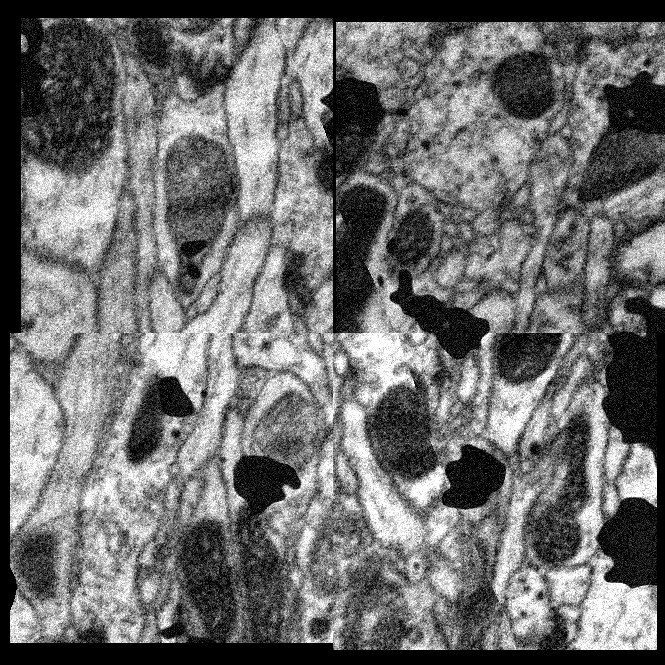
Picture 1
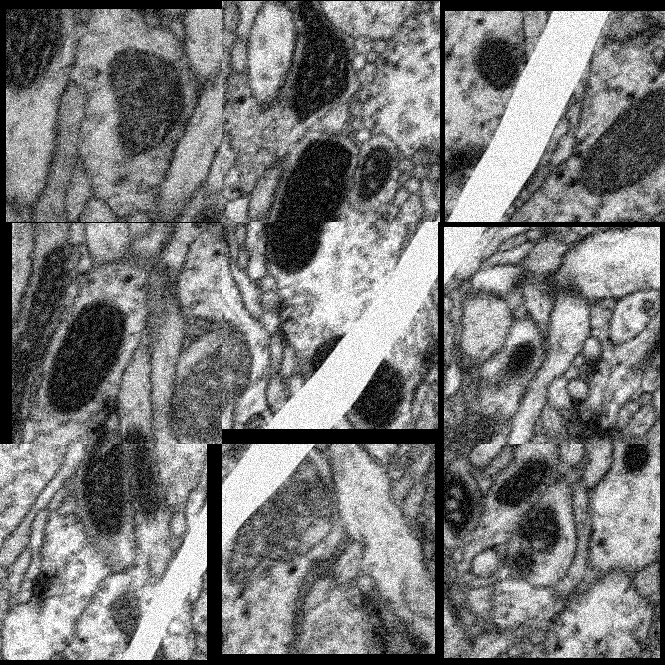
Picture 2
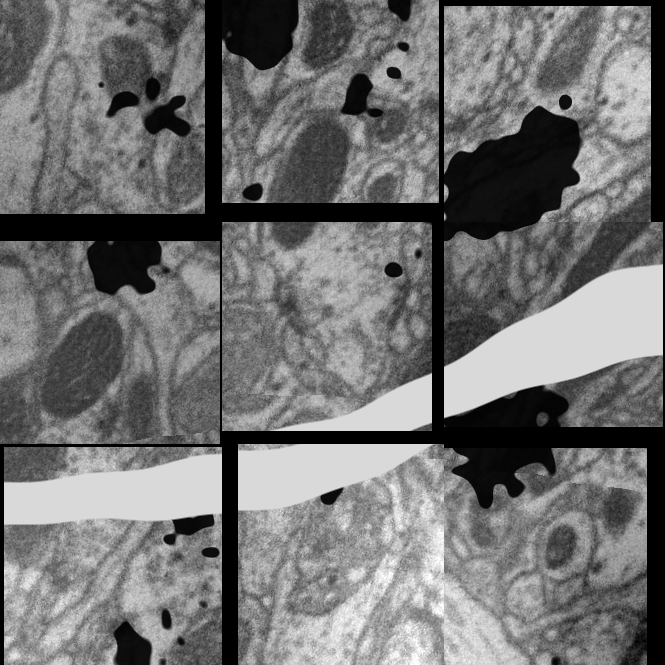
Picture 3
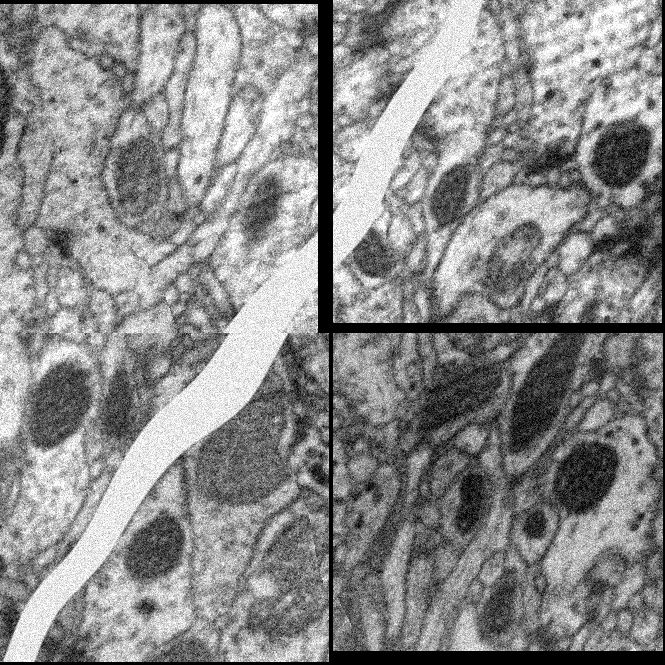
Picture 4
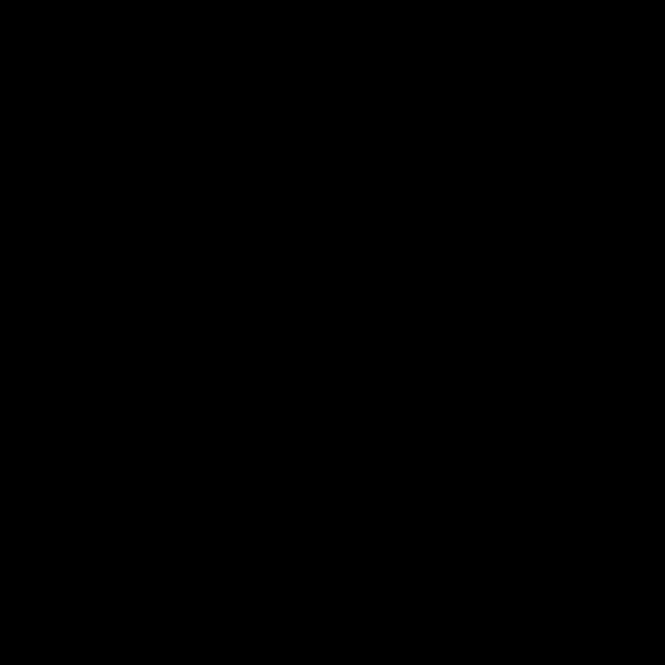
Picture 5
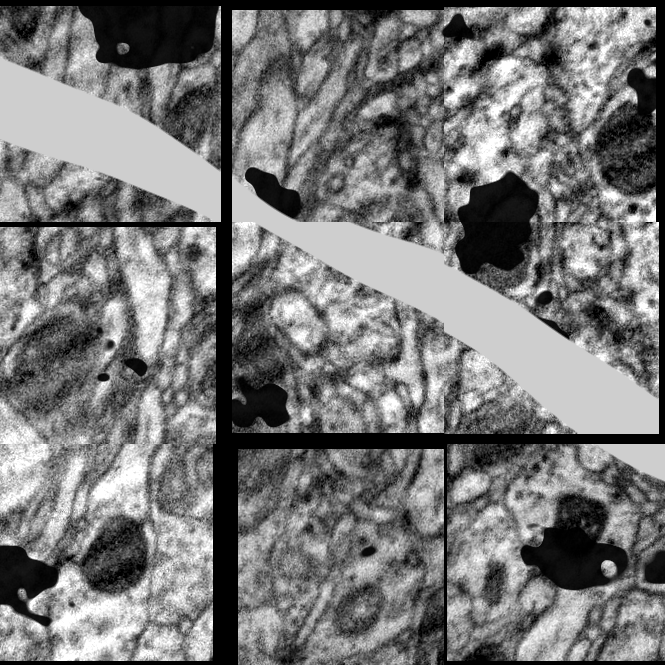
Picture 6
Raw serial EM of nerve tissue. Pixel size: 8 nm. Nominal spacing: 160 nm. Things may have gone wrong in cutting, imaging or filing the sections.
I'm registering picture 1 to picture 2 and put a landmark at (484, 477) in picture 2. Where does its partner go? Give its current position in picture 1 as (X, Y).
(515, 467)

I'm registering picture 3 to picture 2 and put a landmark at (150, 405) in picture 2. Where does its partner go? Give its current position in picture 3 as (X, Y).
(150, 408)

